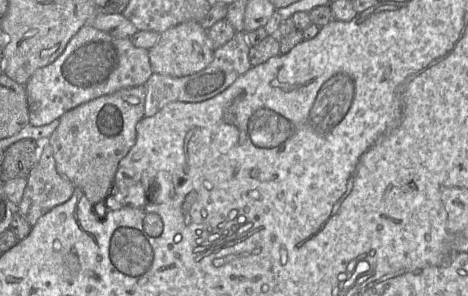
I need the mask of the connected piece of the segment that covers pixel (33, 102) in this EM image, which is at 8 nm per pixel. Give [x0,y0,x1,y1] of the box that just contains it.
[24,25,153,126]

